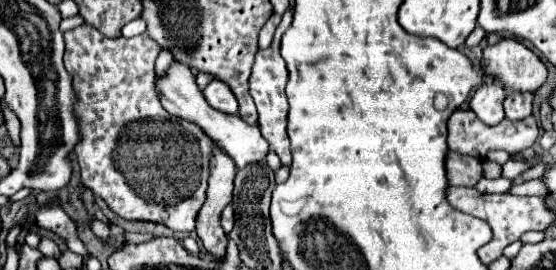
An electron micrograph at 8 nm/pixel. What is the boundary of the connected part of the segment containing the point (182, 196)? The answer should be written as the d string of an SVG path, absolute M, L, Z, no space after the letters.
M81 24L65 32L65 68L73 78L77 92L77 108L73 110L79 122L79 142L73 148L83 184L101 196L107 206L125 220L155 222L173 232L193 232L197 214L205 202L209 168L211 168L211 138L195 124L173 118L159 102L155 92L153 64L159 54L157 42L147 34L133 38L107 38L89 24Z

